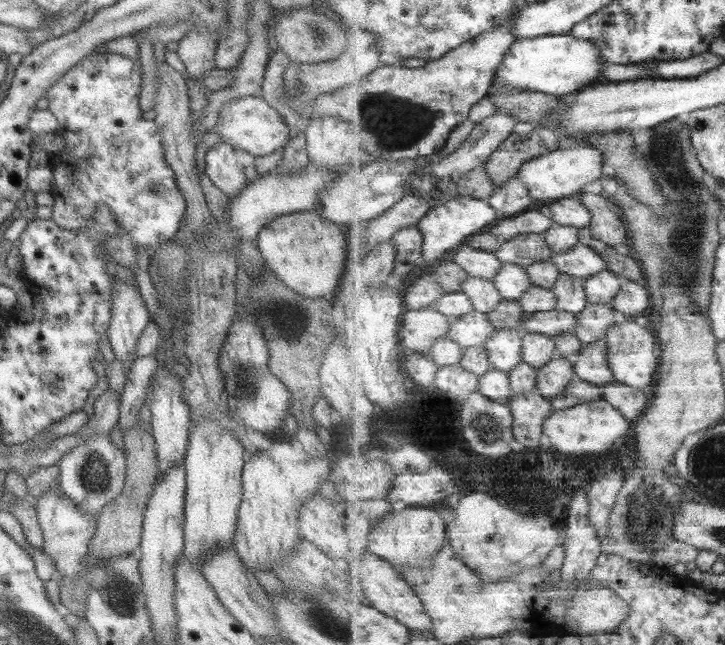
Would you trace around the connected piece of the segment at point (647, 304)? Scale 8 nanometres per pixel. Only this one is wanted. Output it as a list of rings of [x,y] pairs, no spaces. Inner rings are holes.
[[[627,280],[613,307],[625,319],[643,315],[649,316],[652,311],[652,297],[645,282]]]

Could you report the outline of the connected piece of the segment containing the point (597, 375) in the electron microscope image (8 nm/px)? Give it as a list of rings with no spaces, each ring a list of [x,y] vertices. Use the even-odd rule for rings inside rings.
[[[608,339],[592,344],[585,343],[576,363],[578,377],[597,386],[606,386],[617,381],[609,359]]]

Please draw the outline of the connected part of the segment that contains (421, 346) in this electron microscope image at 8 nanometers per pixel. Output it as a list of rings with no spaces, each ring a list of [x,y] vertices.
[[[432,308],[409,311],[403,318],[403,346],[407,350],[431,354],[436,343],[451,333],[452,322],[452,318]]]

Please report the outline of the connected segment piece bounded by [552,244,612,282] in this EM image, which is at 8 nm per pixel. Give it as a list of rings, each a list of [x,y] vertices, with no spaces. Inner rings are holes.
[[[578,244],[568,253],[554,254],[552,262],[556,263],[563,273],[585,282],[612,267],[612,261],[604,259],[596,250],[584,244]]]

